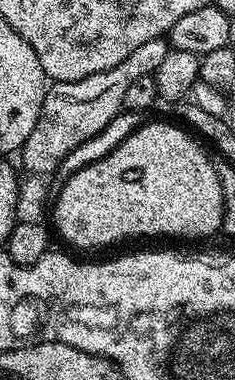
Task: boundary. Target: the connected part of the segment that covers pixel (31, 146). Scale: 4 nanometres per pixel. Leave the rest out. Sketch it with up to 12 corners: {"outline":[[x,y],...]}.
{"outline":[[163,37],[85,79],[48,84],[21,150],[26,172],[54,173],[69,151],[124,112],[152,76]]}

